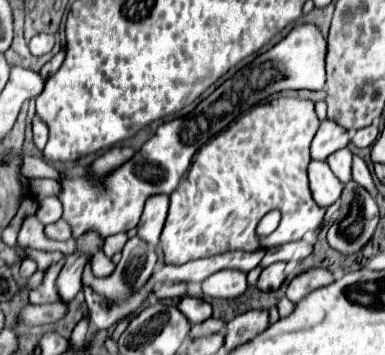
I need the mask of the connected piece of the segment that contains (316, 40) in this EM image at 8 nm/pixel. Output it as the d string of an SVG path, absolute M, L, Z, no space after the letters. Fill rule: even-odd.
M311 24L295 26L279 44L275 44L271 50L259 54L255 58L255 62L251 62L249 66L245 66L237 74L233 74L229 80L225 80L207 100L203 100L203 104L197 110L193 110L191 114L187 114L183 118L175 118L175 120L169 120L169 122L161 124L159 130L155 132L155 136L143 144L143 148L133 156L133 160L129 160L121 168L117 168L115 174L109 174L101 182L101 186L91 184L85 178L87 168L83 168L83 166L75 166L75 168L67 170L65 172L67 178L61 182L63 192L61 192L59 200L63 204L63 216L73 228L73 238L81 236L89 228L97 230L101 234L101 238L107 238L111 234L127 232L127 230L135 228L139 218L141 218L145 200L153 194L171 194L177 188L177 182L187 174L191 158L199 150L199 146L203 146L205 142L209 142L209 138L213 138L215 134L225 130L237 116L241 116L243 112L247 112L249 108L259 104L261 100L265 100L271 94L277 94L281 90L301 90L301 88L321 90L323 84L325 84L325 38Z

